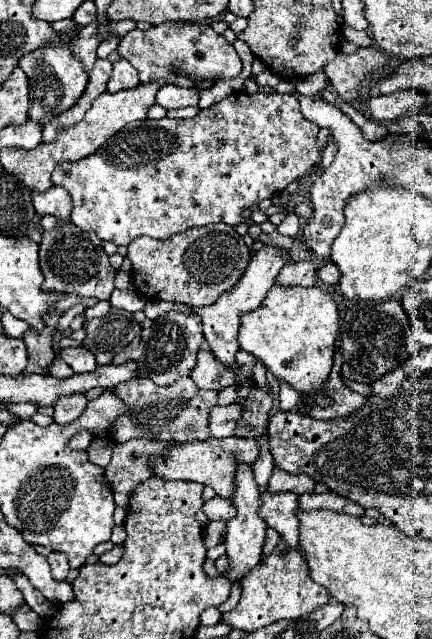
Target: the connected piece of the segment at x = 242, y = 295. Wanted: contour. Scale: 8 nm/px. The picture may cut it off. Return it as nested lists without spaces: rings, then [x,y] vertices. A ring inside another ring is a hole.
[[[263,247],[261,251],[253,253],[249,259],[249,267],[245,269],[245,275],[237,281],[237,285],[233,285],[229,291],[225,291],[225,295],[221,295],[217,299],[217,303],[211,303],[209,307],[201,307],[195,309],[195,313],[201,315],[203,321],[203,335],[213,351],[213,355],[225,363],[227,367],[231,367],[235,363],[235,353],[239,351],[239,343],[237,343],[237,333],[239,333],[239,325],[241,325],[241,313],[253,311],[261,305],[261,301],[265,299],[267,291],[275,285],[275,277],[279,275],[281,267],[285,263],[291,261],[291,253],[281,249],[281,247]]]

